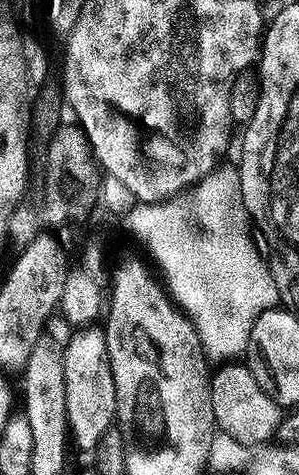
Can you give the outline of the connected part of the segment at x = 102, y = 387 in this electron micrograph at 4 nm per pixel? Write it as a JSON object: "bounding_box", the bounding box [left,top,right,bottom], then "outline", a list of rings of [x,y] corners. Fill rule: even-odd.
{"bounding_box":[61,325,115,453],"outline":[[[92,325],[76,330],[75,336],[61,347],[69,439],[87,453],[94,452],[101,437],[106,431],[112,430],[115,423],[115,386],[107,360],[107,336],[97,328]]]}

